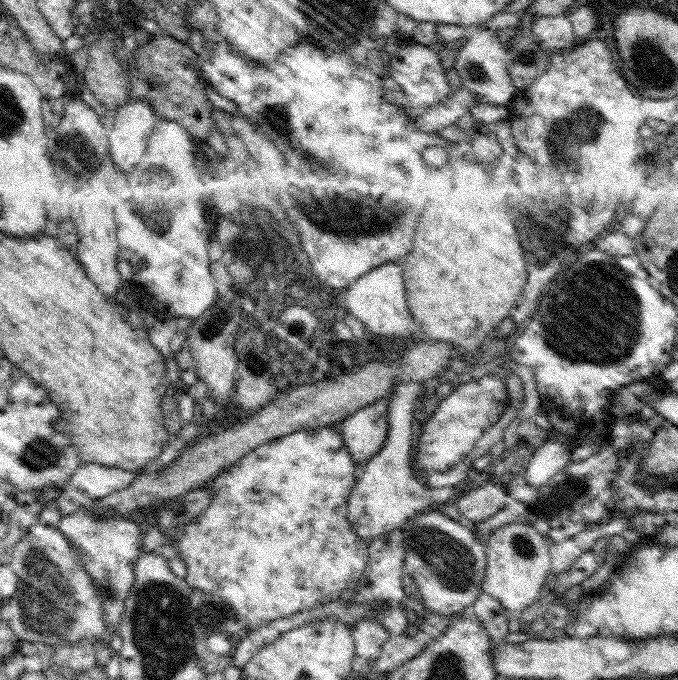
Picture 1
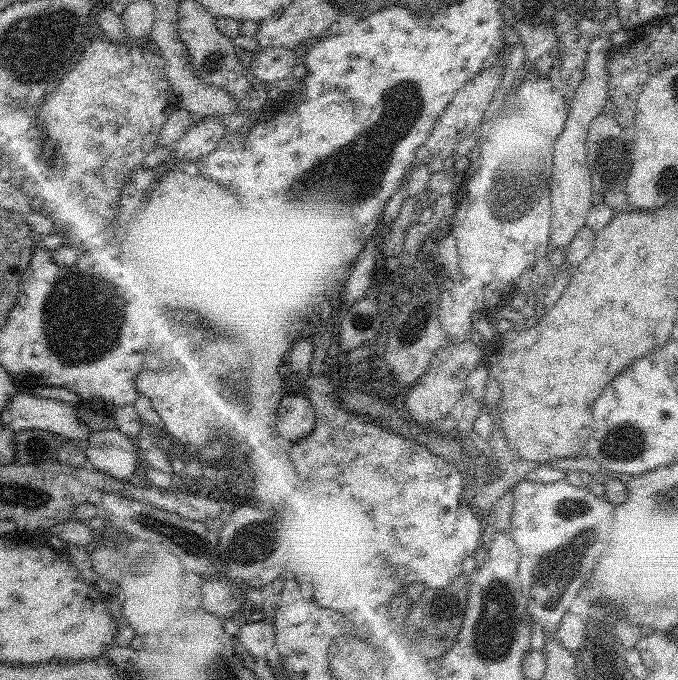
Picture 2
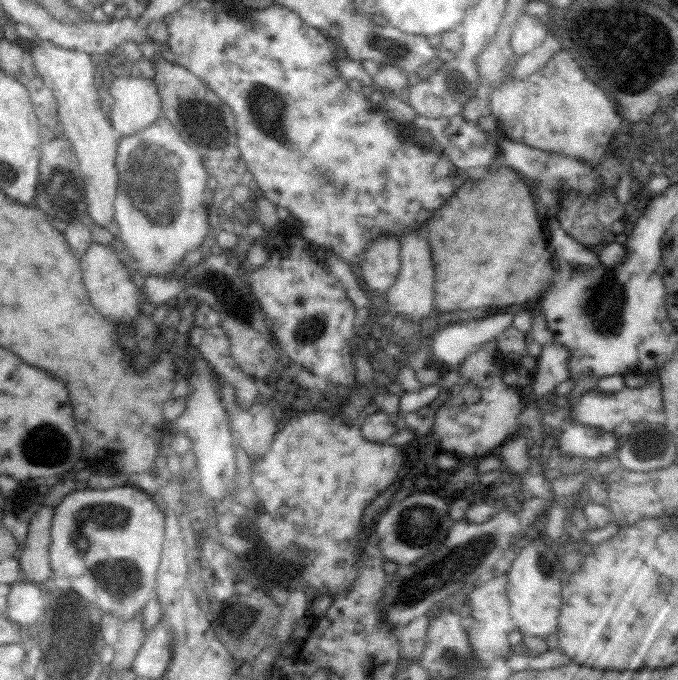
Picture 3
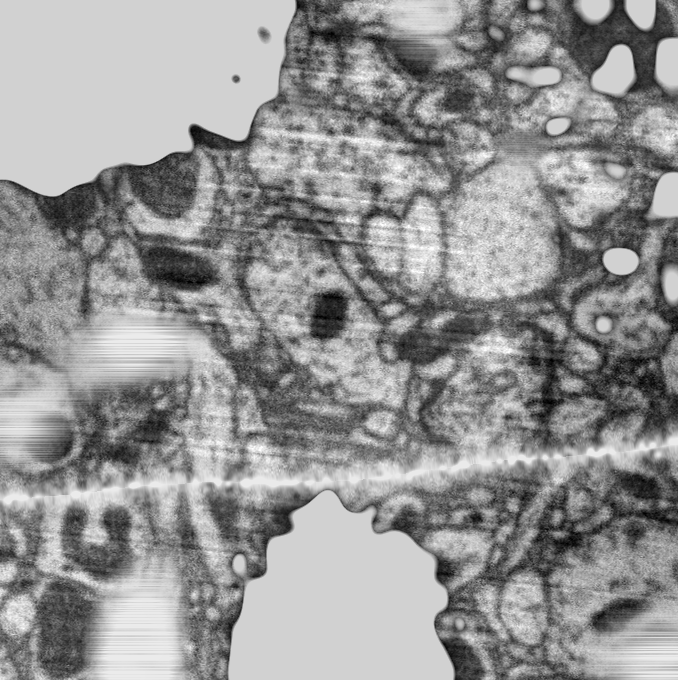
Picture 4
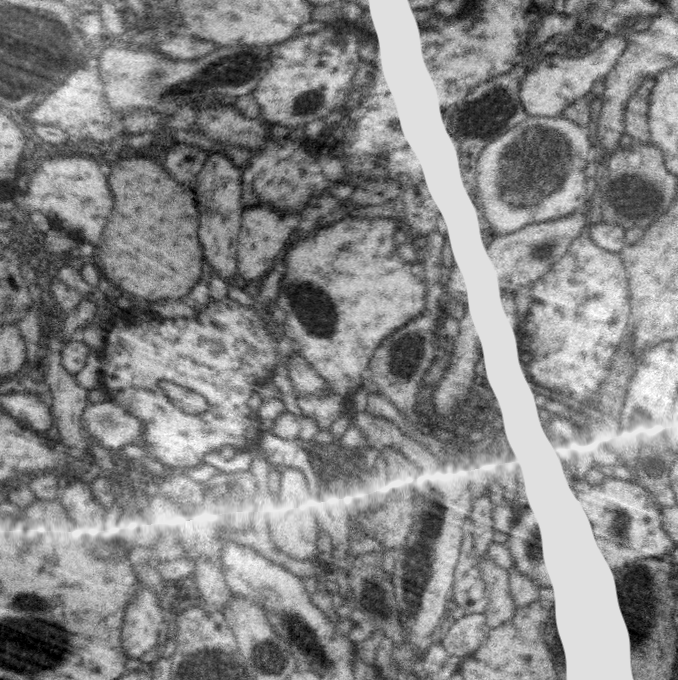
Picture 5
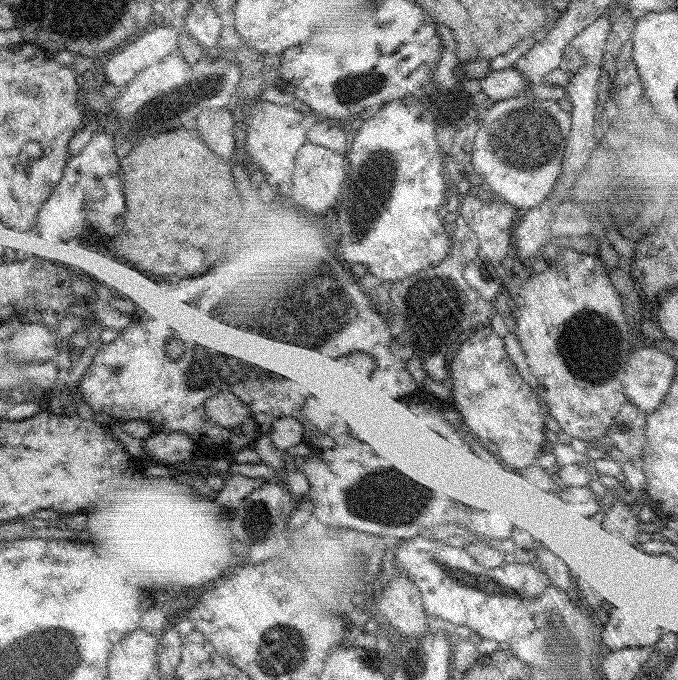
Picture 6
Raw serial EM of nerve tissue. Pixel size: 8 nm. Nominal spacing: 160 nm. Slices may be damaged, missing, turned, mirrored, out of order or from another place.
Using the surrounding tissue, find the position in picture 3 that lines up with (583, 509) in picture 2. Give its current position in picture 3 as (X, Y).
(88, 518)

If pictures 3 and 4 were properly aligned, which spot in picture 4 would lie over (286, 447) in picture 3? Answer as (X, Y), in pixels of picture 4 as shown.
(294, 447)

